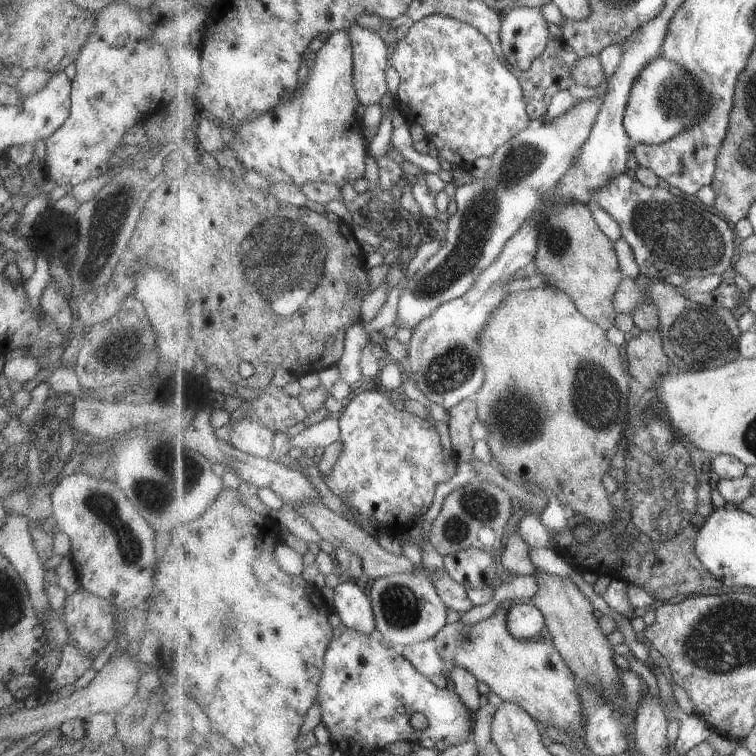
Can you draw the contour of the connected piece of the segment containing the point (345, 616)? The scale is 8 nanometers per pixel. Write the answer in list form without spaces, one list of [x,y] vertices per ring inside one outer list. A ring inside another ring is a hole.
[[[341,580],[335,588],[334,609],[346,625],[364,634],[378,632],[377,618],[364,583]]]

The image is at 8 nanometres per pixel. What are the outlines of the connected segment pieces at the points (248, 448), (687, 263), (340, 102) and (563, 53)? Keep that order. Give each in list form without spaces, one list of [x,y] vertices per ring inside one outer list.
[[[242,418],[235,423],[230,440],[242,452],[270,459],[274,452],[274,438],[276,434],[262,422]]]
[[[620,174],[618,178],[610,180],[604,188],[596,190],[594,194],[596,205],[613,214],[622,225],[624,239],[634,247],[638,264],[643,274],[654,280],[664,281],[670,274],[680,273],[686,277],[722,275],[736,256],[736,226],[717,212],[704,210],[688,198],[676,196],[668,188],[651,188],[642,184],[635,176]]]
[[[341,30],[331,34],[323,49],[310,65],[309,81],[304,84],[294,100],[262,114],[260,118],[248,118],[238,130],[229,133],[229,142],[238,156],[241,165],[255,170],[270,182],[286,182],[300,187],[306,182],[332,182],[346,186],[362,176],[367,176],[369,143],[366,142],[364,120],[358,116],[362,100],[358,96],[354,76],[356,76],[355,46],[349,31]]]
[[[553,36],[551,44],[546,48],[544,54],[534,61],[532,68],[525,71],[514,67],[516,76],[520,78],[520,82],[523,82],[526,98],[528,99],[528,112],[530,112],[530,116],[533,118],[535,124],[538,121],[541,123],[546,120],[548,108],[552,106],[552,100],[554,100],[554,96],[558,92],[572,88],[574,84],[577,84],[572,78],[572,72],[574,72],[574,68],[576,68],[576,64],[579,61],[580,55],[574,50],[574,46],[568,44],[566,38],[563,36]]]

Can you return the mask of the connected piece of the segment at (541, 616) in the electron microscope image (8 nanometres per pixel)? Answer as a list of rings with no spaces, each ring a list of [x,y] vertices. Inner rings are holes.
[[[516,604],[508,614],[510,630],[516,638],[524,640],[537,640],[539,634],[547,626],[544,611],[536,604]]]

